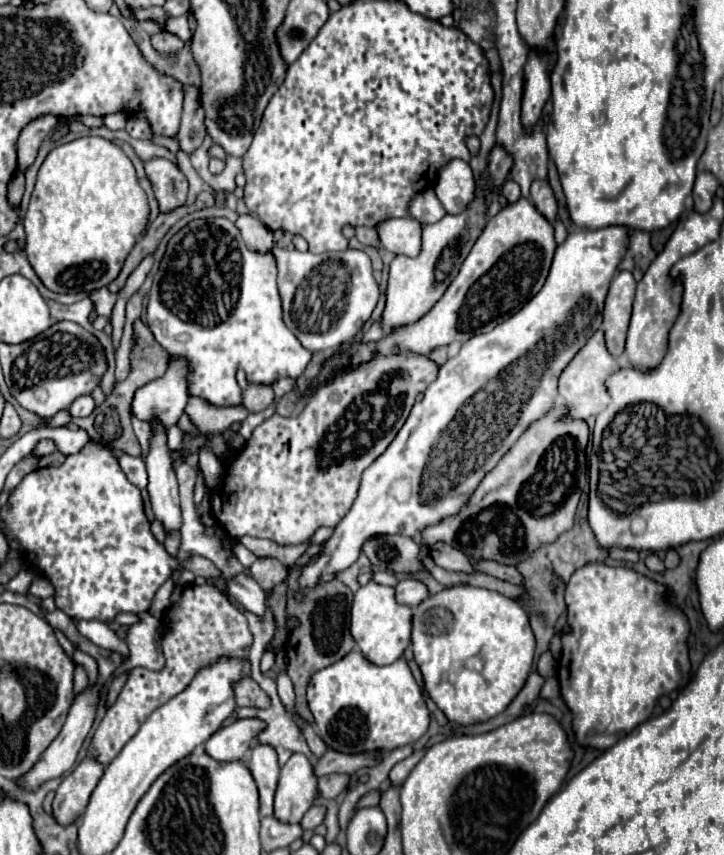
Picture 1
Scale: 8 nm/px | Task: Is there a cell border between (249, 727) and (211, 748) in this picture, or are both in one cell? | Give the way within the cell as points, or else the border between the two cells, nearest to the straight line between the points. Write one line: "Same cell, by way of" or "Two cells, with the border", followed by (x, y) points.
Same cell, by way of (229, 732)

